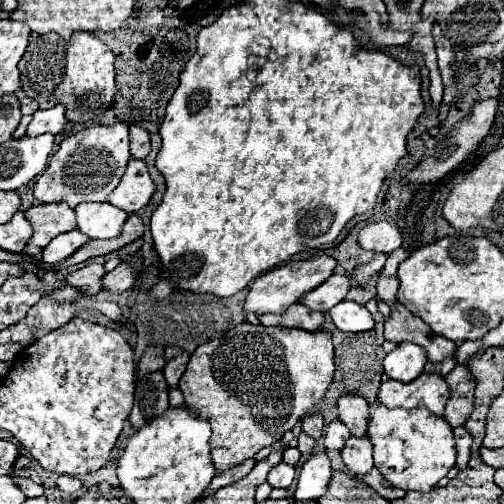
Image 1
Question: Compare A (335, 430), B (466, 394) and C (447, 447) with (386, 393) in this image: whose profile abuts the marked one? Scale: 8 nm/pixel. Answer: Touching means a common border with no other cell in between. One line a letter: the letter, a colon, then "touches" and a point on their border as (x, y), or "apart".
A: apart
B: touches (449, 394)
C: touches (410, 409)

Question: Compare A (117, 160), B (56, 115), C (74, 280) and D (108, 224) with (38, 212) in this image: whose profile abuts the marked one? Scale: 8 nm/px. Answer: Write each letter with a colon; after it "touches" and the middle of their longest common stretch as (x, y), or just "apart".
A: touches (57, 202)
B: apart
C: apart
D: touches (76, 218)

